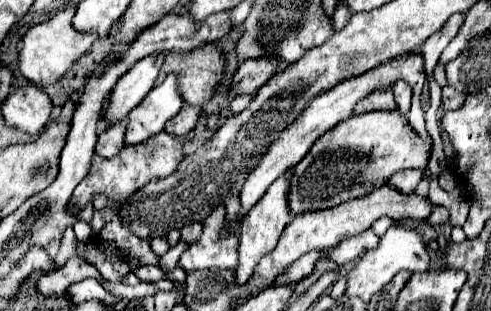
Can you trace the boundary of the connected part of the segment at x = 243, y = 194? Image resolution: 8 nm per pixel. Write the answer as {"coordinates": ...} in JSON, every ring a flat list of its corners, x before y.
{"coordinates":[[408,55,406,59,388,61,386,65,380,65,380,67,376,67,376,69,364,73,364,75,346,79,346,81,338,83,336,87,328,89,326,93,318,95,318,97,304,109,304,113,302,113,292,125,288,125,288,127,280,133,280,137,278,137,278,139,270,145,270,149,262,155,260,165,248,175,248,179,246,179,244,185,242,185,242,189,240,189,240,217,234,221,234,225,240,225,242,217,260,201,262,193,264,193,286,169,290,169,290,167,294,167,294,165,298,165,298,163,302,161,302,157,310,151,310,145,312,145,320,135,324,135,328,129,332,129,332,127,338,125,340,121,348,119,348,117,352,115,352,111,354,111,354,105,356,105,360,99,364,99,368,93,372,93,372,91,376,91,376,89,384,89,384,87,396,83,398,79,404,79,404,81,412,87,413,91,411,108,406,115,408,122,420,137,425,141,432,142,426,130,425,115,420,101,420,91,422,91,422,87,424,87,424,59,422,59,420,55]]}

